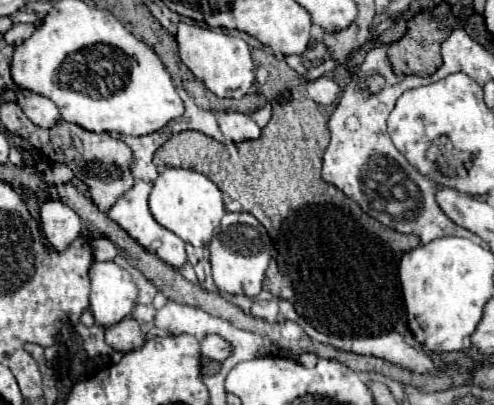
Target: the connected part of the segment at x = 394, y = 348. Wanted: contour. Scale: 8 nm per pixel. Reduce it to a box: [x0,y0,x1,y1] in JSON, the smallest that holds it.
[280,300,436,372]

